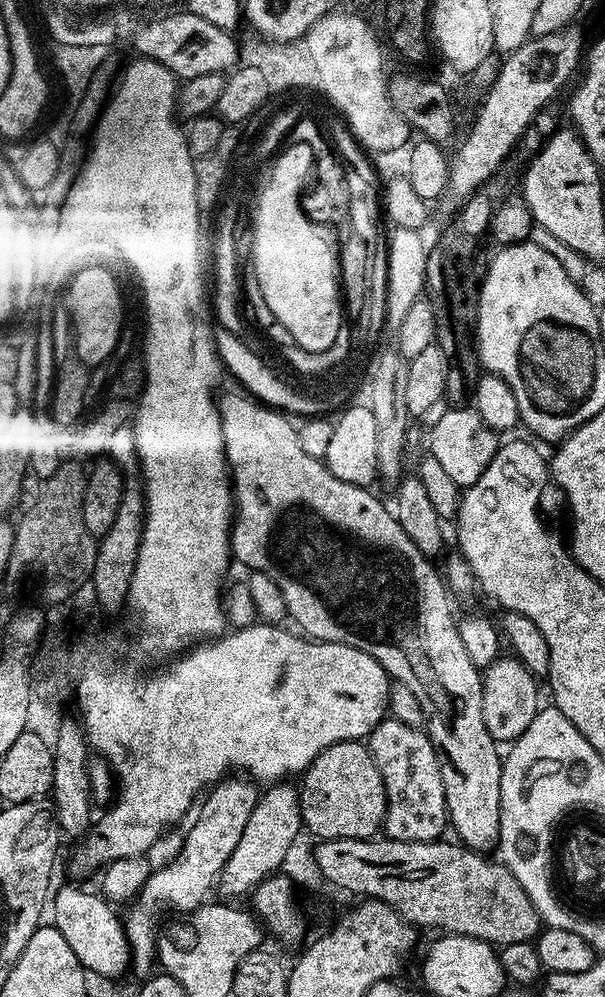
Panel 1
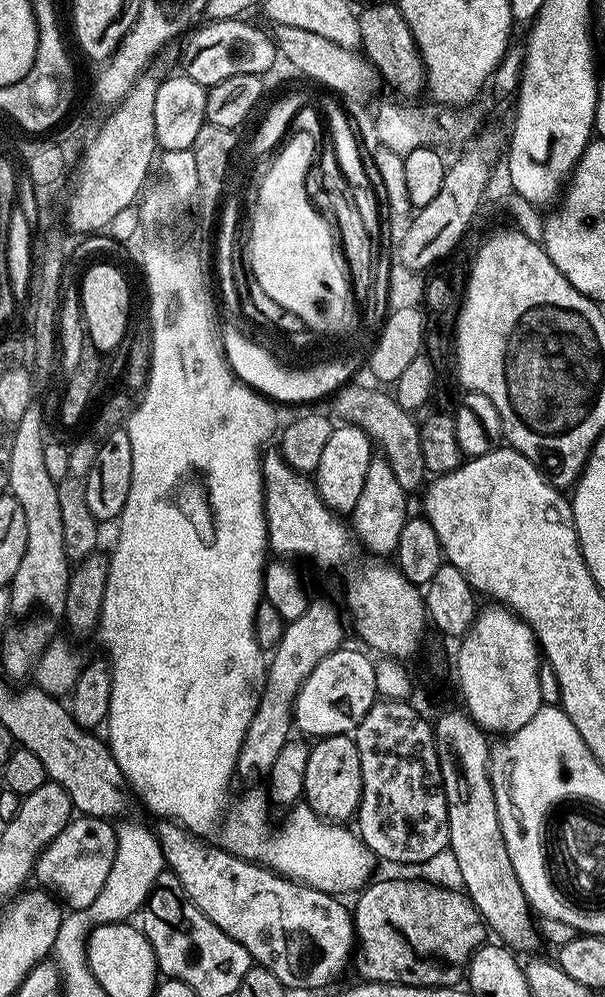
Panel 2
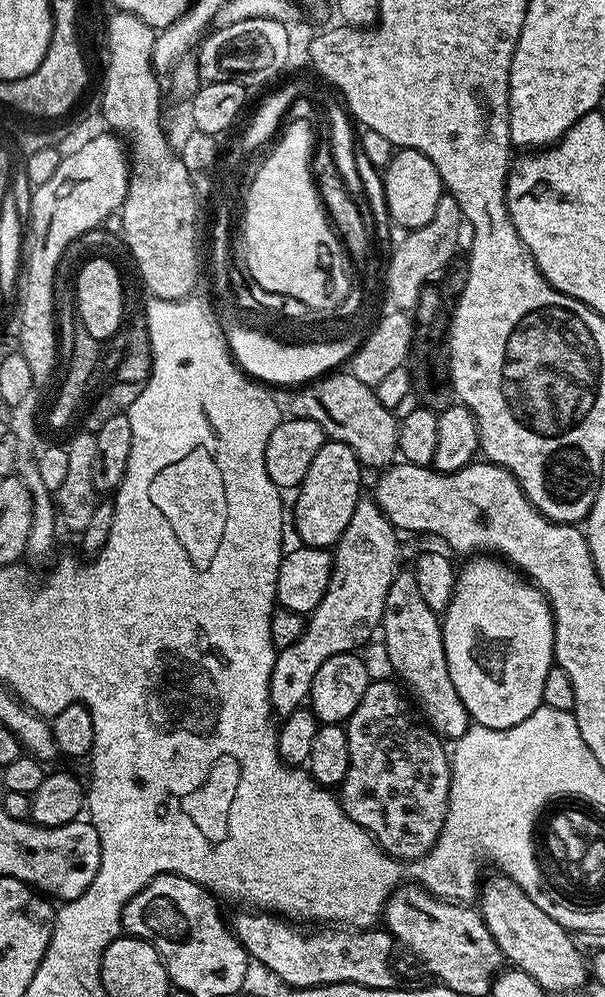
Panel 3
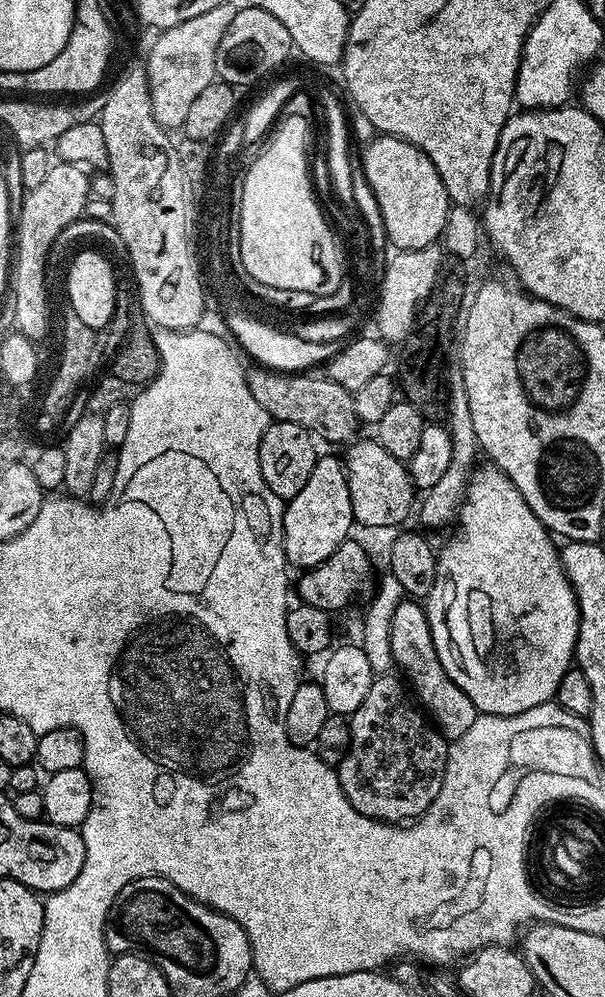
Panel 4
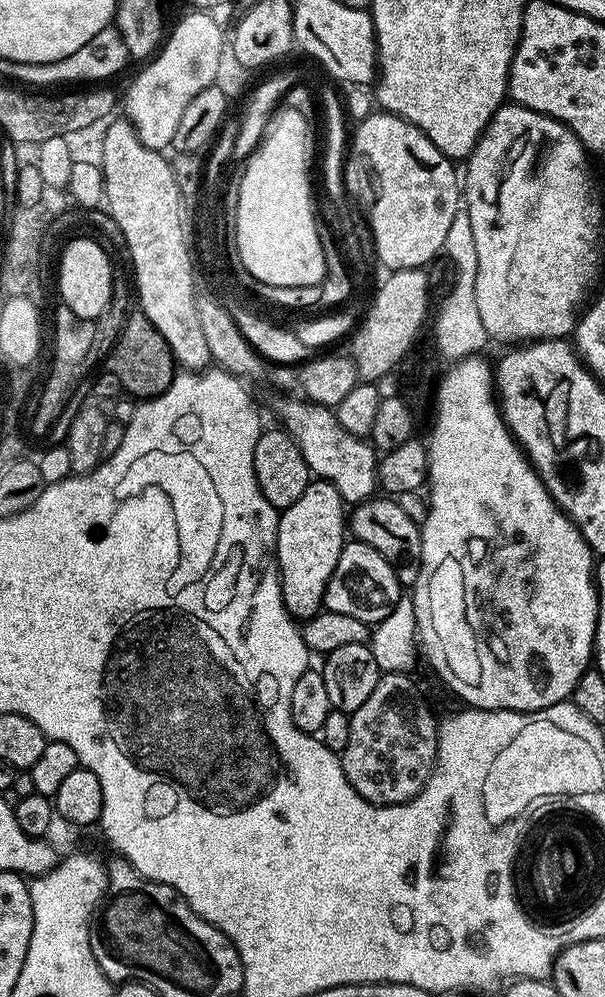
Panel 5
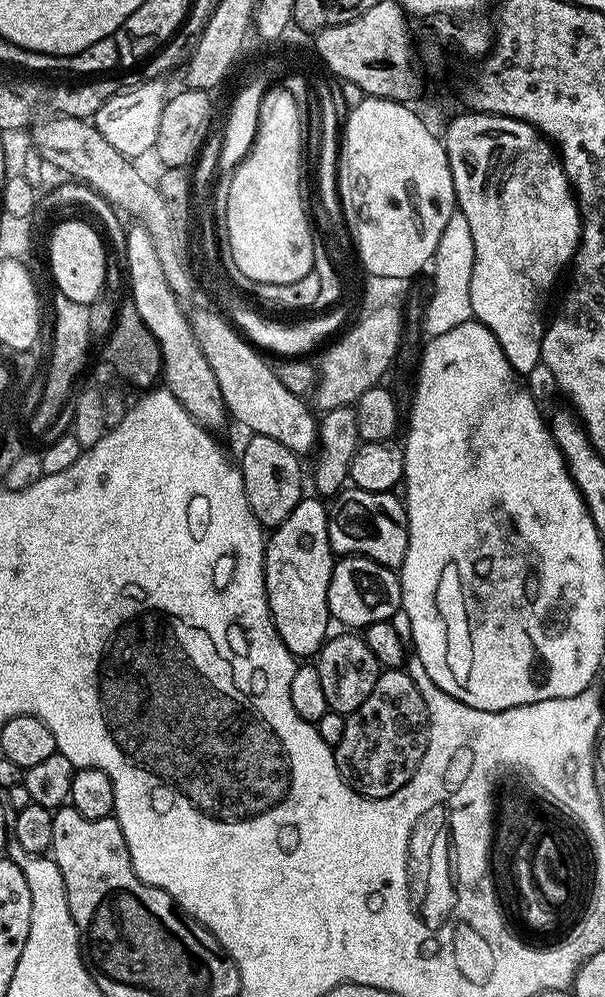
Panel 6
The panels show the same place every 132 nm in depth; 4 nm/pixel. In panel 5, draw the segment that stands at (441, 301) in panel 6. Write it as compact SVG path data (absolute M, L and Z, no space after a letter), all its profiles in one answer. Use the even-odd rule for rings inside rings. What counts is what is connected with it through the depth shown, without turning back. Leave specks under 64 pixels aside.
M461 210L454 214L454 222L450 222L450 231L446 234L443 255L452 260L456 268L456 280L447 293L449 296L441 302L440 309L436 312L435 351L441 357L444 355L448 362L455 362L465 356L483 353L484 343L489 343L490 340L486 326L482 326L482 314L478 314L478 302L474 298L478 254L474 247L474 230L470 227L467 212Z

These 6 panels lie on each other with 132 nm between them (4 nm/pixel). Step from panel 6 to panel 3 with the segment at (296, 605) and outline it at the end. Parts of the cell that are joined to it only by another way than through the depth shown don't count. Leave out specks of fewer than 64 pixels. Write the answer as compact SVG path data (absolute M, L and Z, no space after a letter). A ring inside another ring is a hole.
M328 440L314 454L314 462L310 462L310 470L306 470L306 478L295 493L296 532L303 547L331 549L342 538L350 514L362 498L360 472L362 465L354 450L337 440Z

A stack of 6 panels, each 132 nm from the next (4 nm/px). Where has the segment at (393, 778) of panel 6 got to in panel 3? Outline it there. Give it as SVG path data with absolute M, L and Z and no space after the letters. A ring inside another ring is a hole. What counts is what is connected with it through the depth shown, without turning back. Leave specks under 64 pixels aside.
M391 679L373 680L369 682L366 686L366 694L362 694L362 702L358 702L354 714L348 717L346 721L348 741L350 742L350 766L346 770L346 778L338 786L338 799L342 807L344 807L345 814L354 822L358 822L358 826L362 826L367 830L368 833L374 837L383 852L388 852L395 860L411 862L420 860L438 842L438 834L446 822L448 791L450 790L450 782L452 781L452 765L450 763L449 749L444 749L447 748L445 741L441 740L440 737L424 723L423 719L418 715L417 709L410 703L409 697L405 695L395 683L393 683L394 685L392 685L392 683L393 681Z

